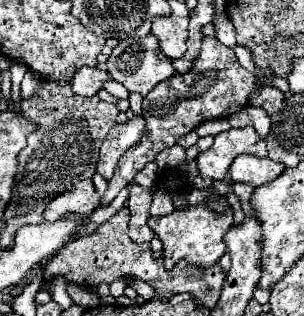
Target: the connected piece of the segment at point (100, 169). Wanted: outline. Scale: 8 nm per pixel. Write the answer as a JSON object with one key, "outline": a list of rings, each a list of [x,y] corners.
{"outline":[[[132,116],[124,124],[116,124],[106,140],[100,146],[100,160],[96,166],[96,172],[104,178],[110,180],[112,172],[118,164],[118,158],[130,148],[137,144],[142,138],[145,131],[145,120],[142,116]]]}

